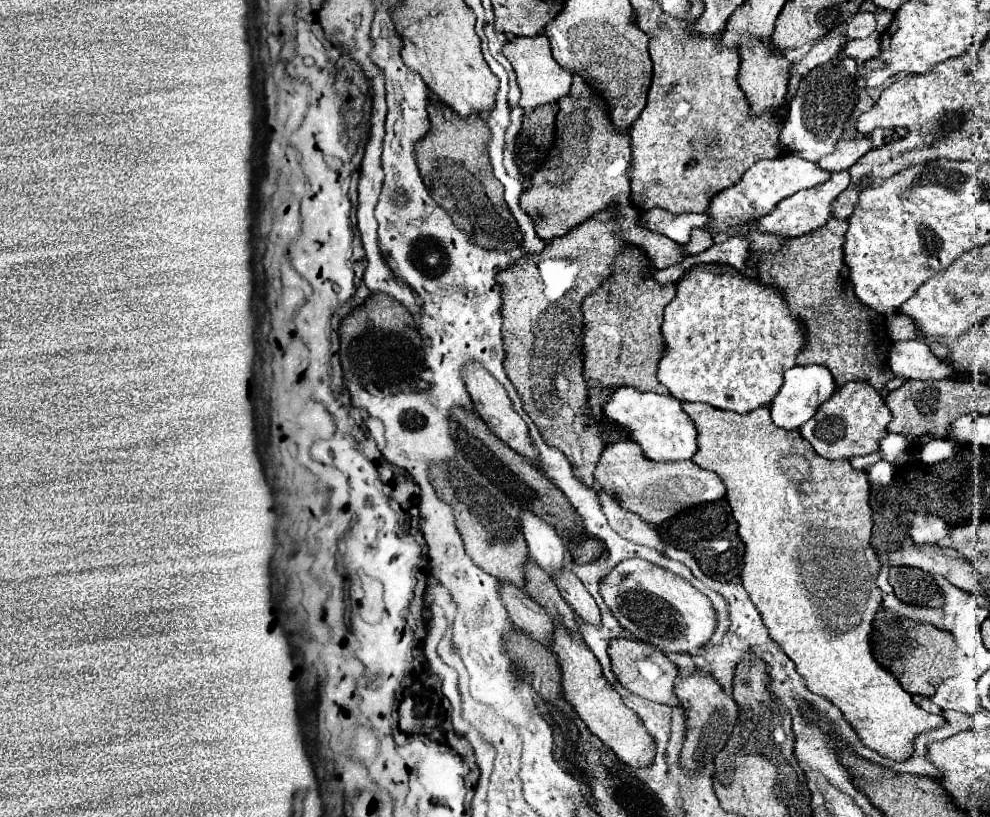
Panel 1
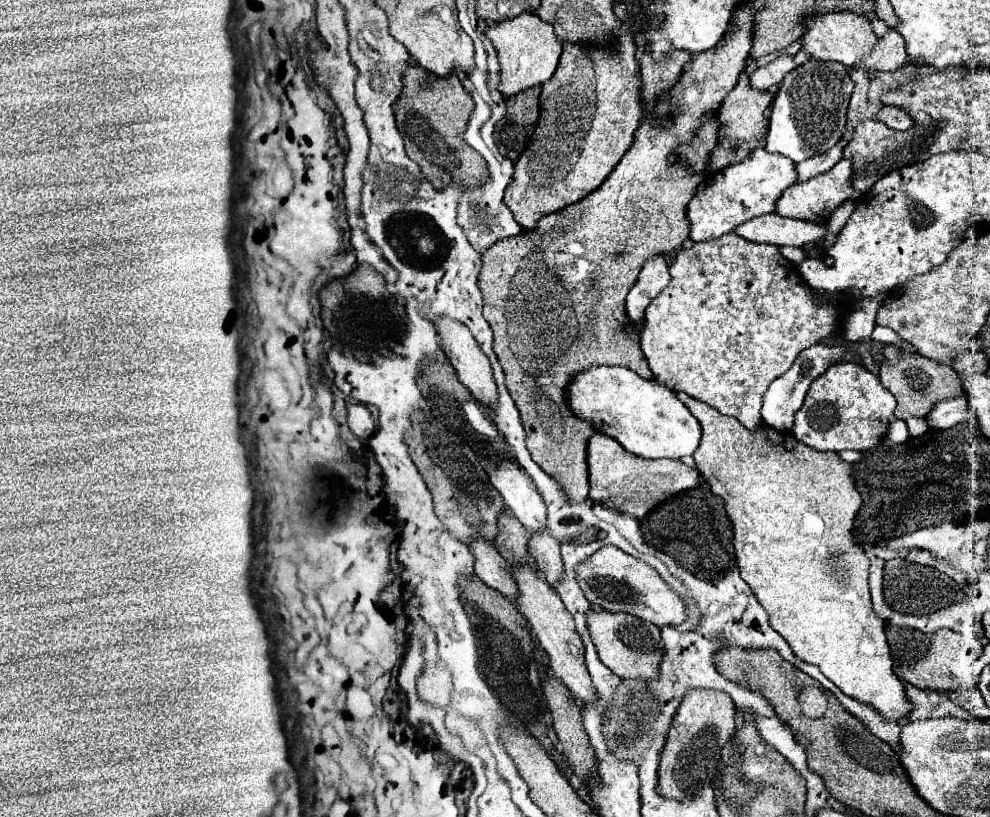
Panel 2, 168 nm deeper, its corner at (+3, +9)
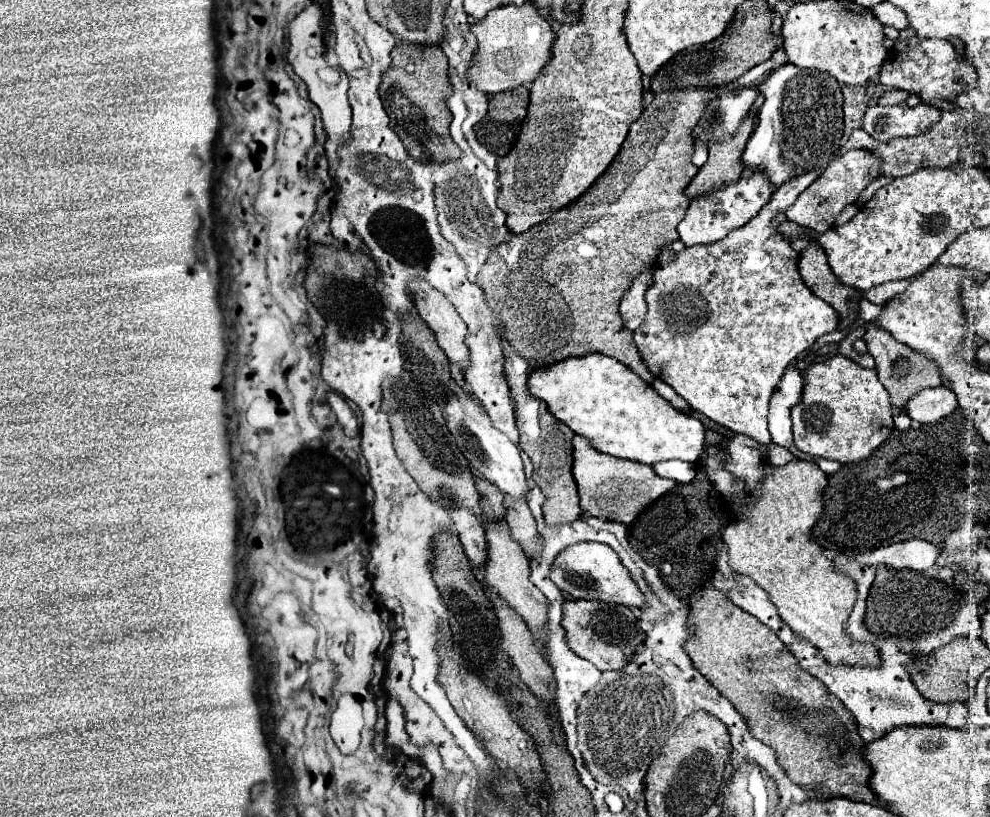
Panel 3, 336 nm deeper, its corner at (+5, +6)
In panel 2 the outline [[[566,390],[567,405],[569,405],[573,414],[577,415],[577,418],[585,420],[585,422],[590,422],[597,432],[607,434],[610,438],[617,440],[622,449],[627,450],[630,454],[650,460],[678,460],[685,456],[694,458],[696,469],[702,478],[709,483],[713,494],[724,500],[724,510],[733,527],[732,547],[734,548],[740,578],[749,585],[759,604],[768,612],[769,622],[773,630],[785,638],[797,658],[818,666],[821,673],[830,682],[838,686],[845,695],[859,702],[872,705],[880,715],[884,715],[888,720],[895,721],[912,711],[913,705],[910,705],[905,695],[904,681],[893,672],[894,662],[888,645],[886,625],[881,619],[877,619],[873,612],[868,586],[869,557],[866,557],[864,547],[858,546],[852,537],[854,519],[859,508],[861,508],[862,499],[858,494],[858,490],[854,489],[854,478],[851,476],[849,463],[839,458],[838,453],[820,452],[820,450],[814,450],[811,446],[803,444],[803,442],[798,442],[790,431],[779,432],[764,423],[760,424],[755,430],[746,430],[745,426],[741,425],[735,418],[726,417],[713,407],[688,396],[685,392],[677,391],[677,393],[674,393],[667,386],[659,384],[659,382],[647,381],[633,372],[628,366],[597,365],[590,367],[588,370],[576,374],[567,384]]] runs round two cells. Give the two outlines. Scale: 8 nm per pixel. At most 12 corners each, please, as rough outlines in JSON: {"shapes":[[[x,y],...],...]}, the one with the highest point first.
{"shapes":[[[628,366],[567,384],[577,418],[630,454],[693,457],[702,429]],[[677,391],[740,578],[797,658],[910,713],[838,453]]]}

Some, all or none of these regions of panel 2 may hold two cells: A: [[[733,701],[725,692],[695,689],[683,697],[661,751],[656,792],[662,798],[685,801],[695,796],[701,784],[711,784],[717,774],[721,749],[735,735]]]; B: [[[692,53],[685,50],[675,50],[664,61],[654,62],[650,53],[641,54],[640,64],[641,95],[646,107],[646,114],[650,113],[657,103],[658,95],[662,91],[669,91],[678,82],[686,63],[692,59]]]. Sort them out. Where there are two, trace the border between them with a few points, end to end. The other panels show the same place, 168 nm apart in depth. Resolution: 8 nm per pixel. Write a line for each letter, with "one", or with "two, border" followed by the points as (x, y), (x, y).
A: one
B: one

